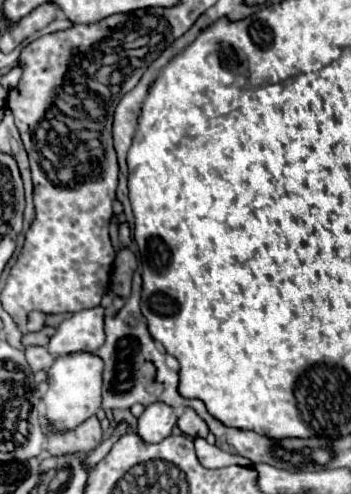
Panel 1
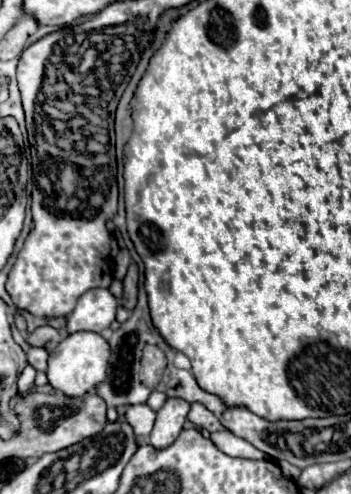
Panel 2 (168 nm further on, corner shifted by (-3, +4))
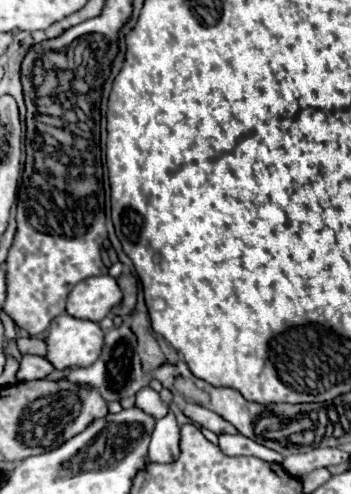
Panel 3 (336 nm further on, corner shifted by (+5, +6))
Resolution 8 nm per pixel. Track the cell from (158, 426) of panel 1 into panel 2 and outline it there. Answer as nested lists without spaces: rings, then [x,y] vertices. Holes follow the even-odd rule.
[[[168,398],[168,402],[158,410],[154,430],[150,432],[150,444],[156,450],[168,448],[180,434],[186,416],[188,416],[190,404],[182,398]]]

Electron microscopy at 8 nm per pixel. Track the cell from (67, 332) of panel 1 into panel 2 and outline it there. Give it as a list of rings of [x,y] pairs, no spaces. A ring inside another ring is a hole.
[[[92,288],[78,298],[74,312],[68,316],[68,332],[92,330],[102,332],[116,318],[118,298],[108,288]]]

